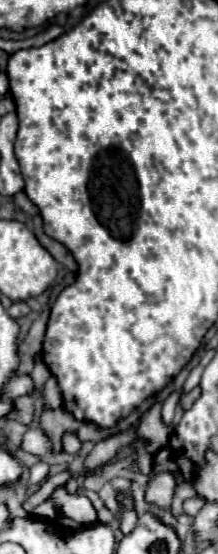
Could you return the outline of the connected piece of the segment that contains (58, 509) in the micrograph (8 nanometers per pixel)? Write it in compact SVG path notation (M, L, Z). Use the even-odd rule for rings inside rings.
M65 486L55 488L53 494L43 504L39 504L31 514L35 518L47 520L47 522L55 522L57 516L75 518L81 524L89 524L89 522L97 520L97 514L95 514L91 502L83 494L69 494L65 490Z

